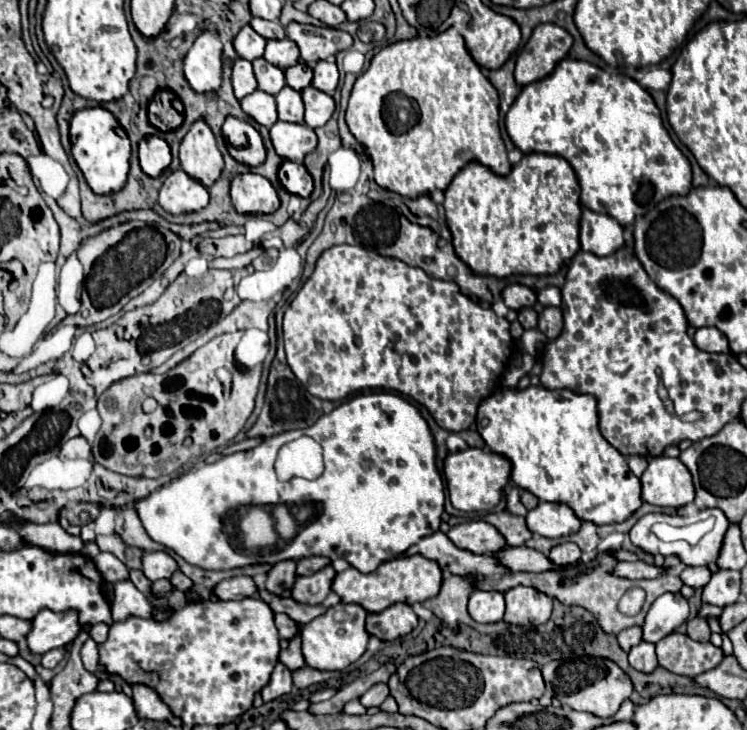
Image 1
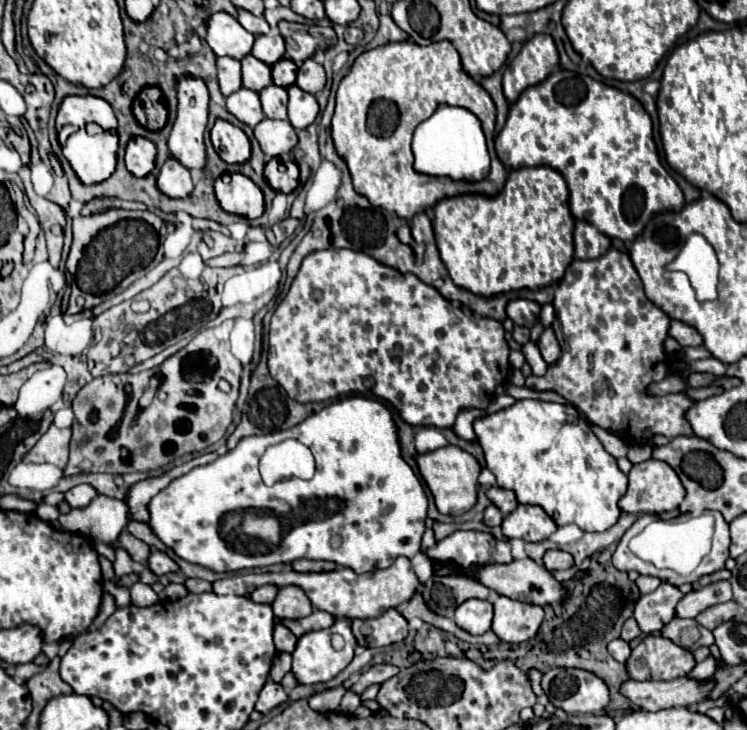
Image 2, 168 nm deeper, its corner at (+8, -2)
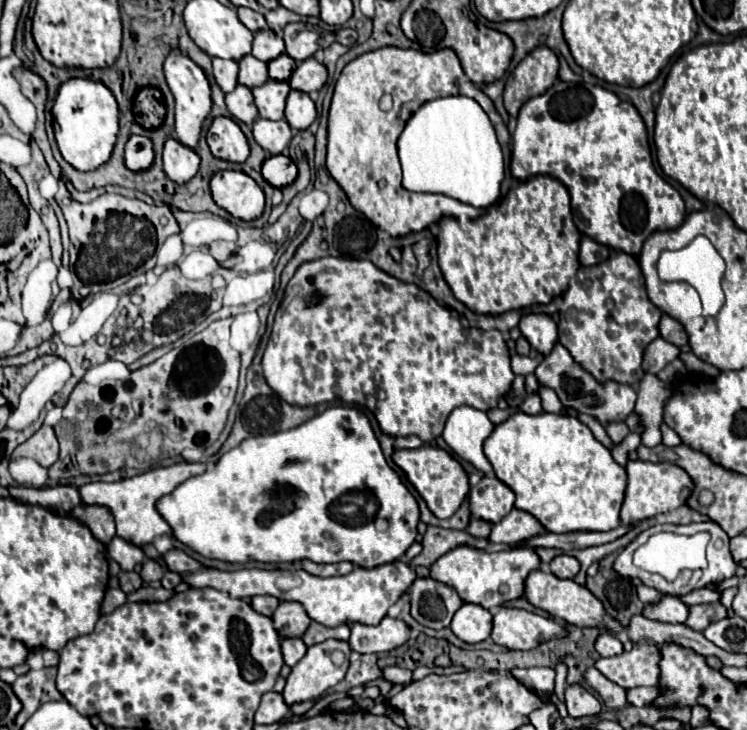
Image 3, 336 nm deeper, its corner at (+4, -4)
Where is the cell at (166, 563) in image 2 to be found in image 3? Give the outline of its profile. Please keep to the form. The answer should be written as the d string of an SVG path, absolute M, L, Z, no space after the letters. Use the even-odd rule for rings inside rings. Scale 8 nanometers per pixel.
M170 549L164 555L164 561L166 561L168 569L176 571L176 573L186 573L186 571L198 571L198 569L202 569L202 563L198 563L196 559L192 559L190 555L186 555L182 549Z

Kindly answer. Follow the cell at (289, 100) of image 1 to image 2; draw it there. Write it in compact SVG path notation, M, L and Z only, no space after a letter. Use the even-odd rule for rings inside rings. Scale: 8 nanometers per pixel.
M268 85L258 95L260 95L260 101L262 101L264 115L268 119L282 119L282 121L288 119L288 109L286 109L286 105L288 105L288 93L286 93L284 87Z

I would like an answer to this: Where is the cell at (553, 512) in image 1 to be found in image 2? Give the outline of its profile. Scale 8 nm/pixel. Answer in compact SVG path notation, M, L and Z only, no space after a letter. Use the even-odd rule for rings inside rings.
M518 505L502 523L502 531L508 539L518 537L524 541L544 541L556 529L558 525L554 519L536 505Z

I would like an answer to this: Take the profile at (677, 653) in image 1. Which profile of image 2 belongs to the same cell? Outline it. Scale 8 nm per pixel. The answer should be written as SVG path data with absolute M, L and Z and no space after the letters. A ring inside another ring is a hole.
M646 635L646 639L632 649L626 667L630 679L636 681L670 681L686 677L696 667L696 659L688 649L662 635Z

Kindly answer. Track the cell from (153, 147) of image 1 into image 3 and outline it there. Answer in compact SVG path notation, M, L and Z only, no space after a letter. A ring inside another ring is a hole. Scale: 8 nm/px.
M132 135L126 143L126 165L132 171L142 171L152 165L154 151L152 141L142 135Z

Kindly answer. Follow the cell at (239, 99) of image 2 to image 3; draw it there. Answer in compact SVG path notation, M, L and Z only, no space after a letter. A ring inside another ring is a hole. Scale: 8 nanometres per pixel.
M236 85L236 89L226 95L226 107L232 113L232 117L240 119L246 125L252 125L258 117L256 105L252 105L252 91L244 85Z

